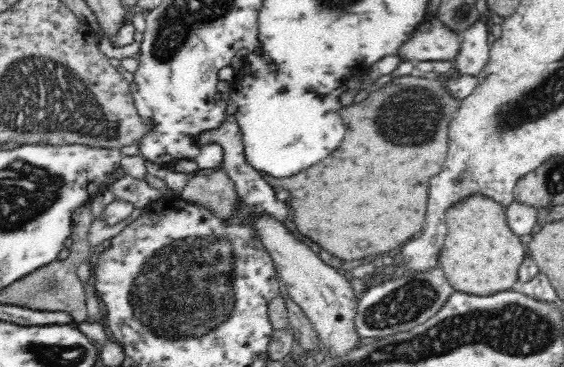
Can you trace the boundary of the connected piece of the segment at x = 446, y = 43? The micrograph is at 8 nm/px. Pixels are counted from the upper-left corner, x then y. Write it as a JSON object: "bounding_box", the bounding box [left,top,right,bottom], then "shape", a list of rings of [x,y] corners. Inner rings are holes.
{"bounding_box":[399,16,461,61],"shape":[[[427,16],[413,37],[399,50],[401,60],[451,61],[457,58],[461,46],[459,34],[450,30],[436,16]]]}

